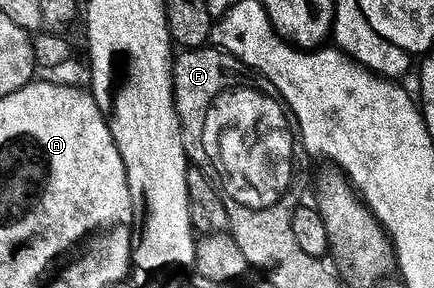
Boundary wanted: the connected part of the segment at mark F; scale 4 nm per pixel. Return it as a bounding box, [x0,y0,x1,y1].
[174,45,256,169]

